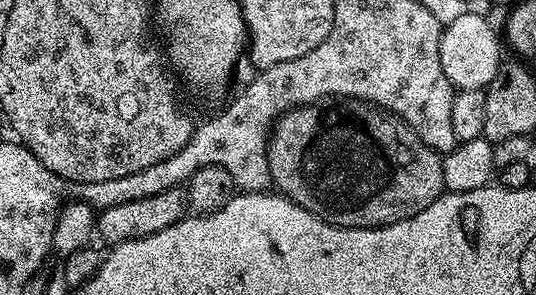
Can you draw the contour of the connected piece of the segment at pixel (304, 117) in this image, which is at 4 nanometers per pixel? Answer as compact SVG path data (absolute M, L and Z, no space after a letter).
M344 100L339 104L324 104L311 106L299 106L288 110L272 126L272 132L268 136L268 163L270 164L270 176L272 186L291 202L297 202L302 208L306 208L315 218L320 218L330 226L340 226L343 230L371 230L378 226L389 226L395 222L406 220L410 216L418 216L422 208L430 208L445 193L444 181L442 180L443 157L431 150L429 146L416 135L416 131L408 126L396 114L372 105L371 102L357 102Z

